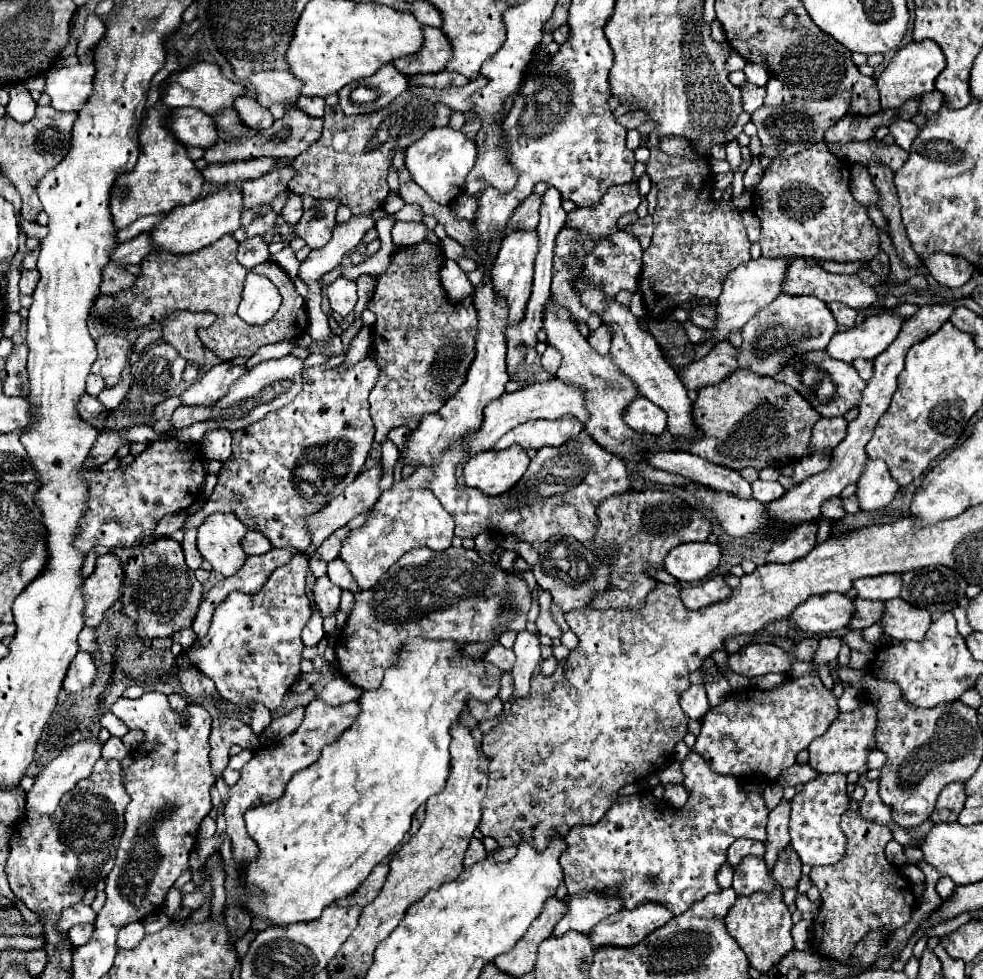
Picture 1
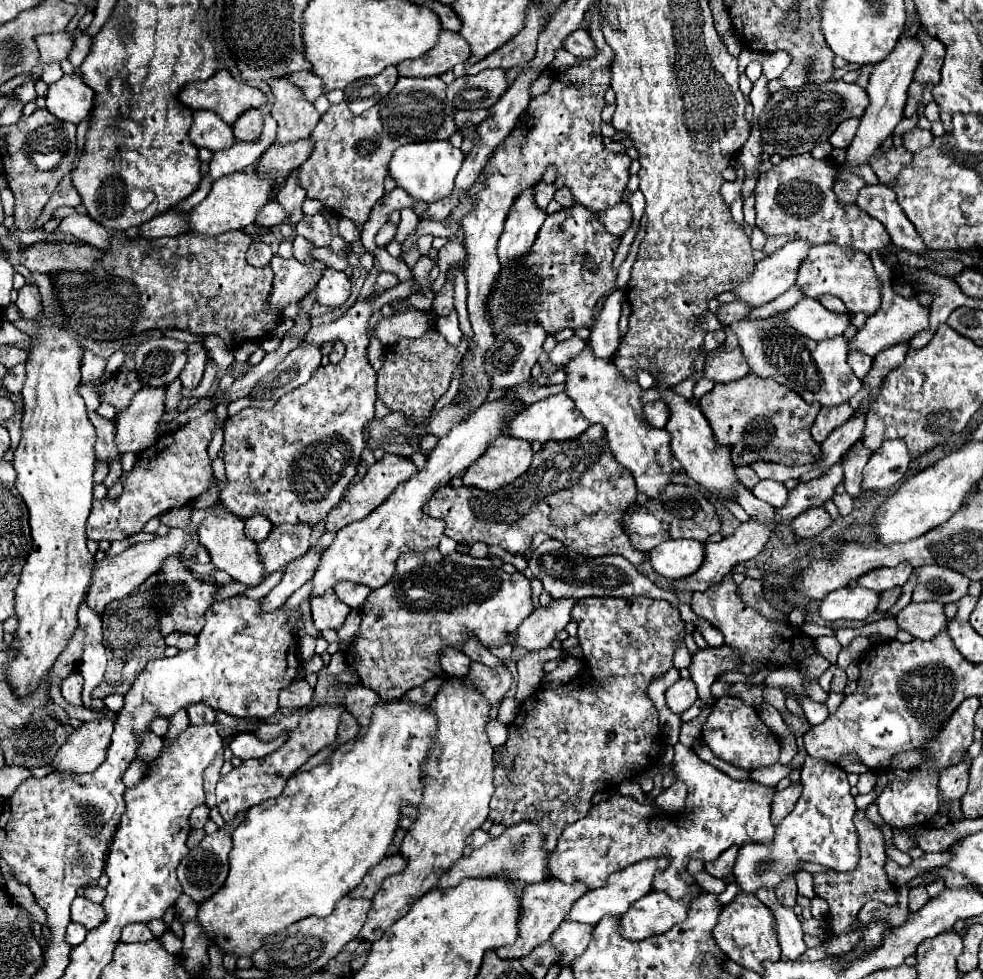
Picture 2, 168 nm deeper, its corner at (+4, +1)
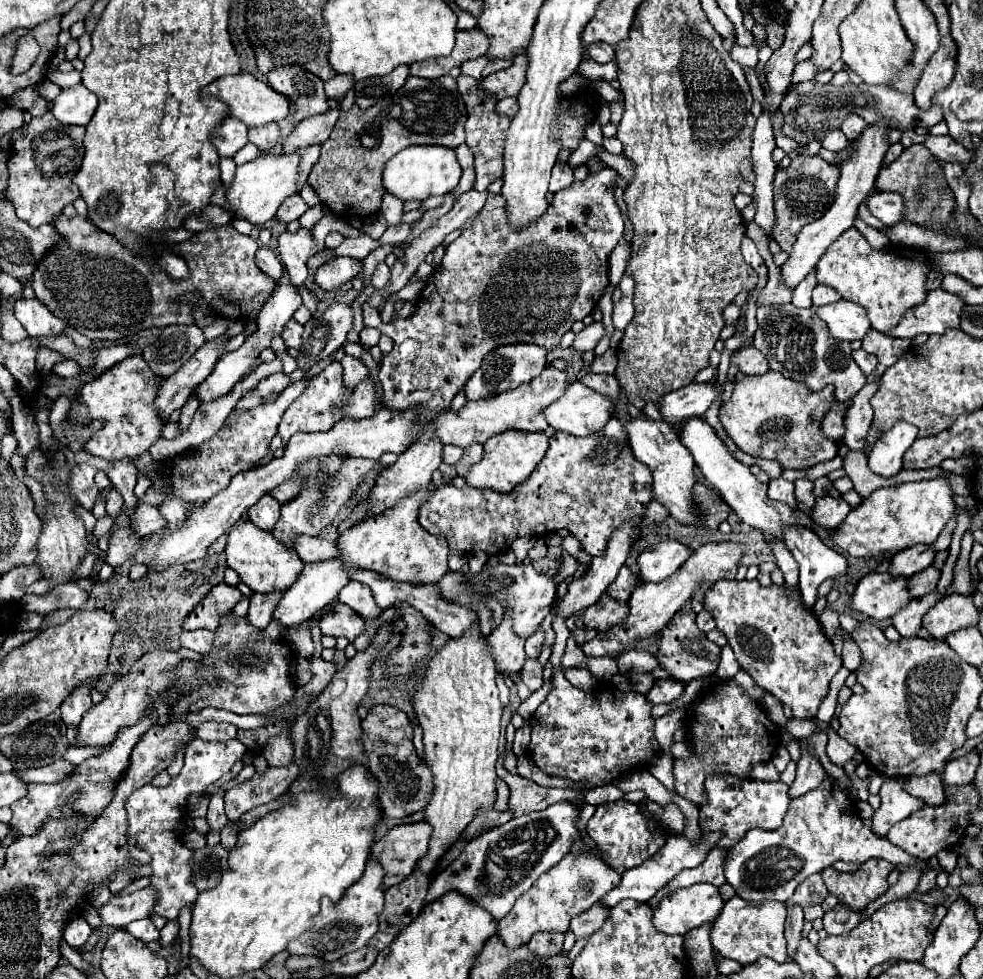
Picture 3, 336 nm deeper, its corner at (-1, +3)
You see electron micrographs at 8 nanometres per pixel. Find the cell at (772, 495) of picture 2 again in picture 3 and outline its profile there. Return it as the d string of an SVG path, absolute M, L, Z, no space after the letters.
M779 477L779 479L771 479L771 481L769 481L769 491L767 491L767 495L769 495L769 499L781 501L781 503L789 505L791 509L795 509L795 507L797 507L797 501L795 501L793 489L795 489L795 487L793 487L791 481Z

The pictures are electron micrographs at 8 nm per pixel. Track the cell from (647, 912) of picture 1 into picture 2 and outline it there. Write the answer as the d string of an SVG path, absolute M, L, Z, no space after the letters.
M652 891L632 903L628 913L622 915L620 933L630 941L642 941L652 935L662 935L674 925L686 921L694 897L690 899L672 899L664 891Z

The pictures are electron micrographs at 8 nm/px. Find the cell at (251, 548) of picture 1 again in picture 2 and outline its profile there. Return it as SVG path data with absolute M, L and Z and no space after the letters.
M260 513L244 519L244 523L246 523L246 535L248 535L250 539L254 539L256 543L264 541L264 539L268 537L270 529L272 529L272 523L270 523L264 515L260 515Z

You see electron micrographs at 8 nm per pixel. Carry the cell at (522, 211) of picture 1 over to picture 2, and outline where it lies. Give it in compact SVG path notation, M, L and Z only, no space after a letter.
M540 181L540 183L536 185L536 203L538 203L538 207L540 207L540 209L546 209L546 205L552 201L554 193L556 193L556 185L554 185L554 183L544 183L544 181Z

